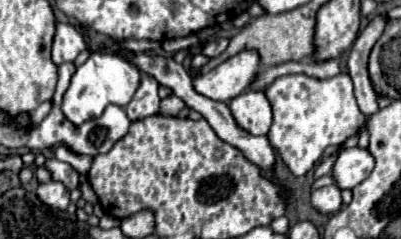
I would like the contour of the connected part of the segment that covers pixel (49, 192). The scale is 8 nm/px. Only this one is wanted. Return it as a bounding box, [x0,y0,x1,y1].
[37,181,69,209]

